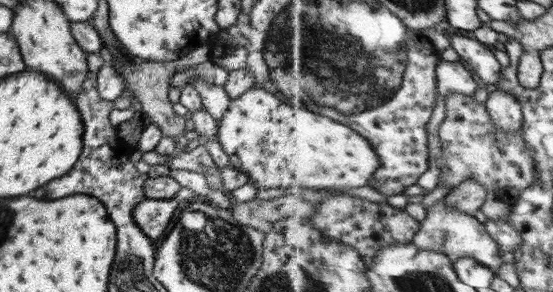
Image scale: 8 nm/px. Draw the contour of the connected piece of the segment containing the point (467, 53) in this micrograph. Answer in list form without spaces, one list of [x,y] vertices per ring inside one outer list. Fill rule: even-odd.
[[[454,35],[451,38],[452,48],[459,54],[460,59],[467,63],[478,73],[482,79],[482,85],[495,84],[502,76],[502,65],[494,57],[493,48],[483,42],[470,39],[462,35]]]

